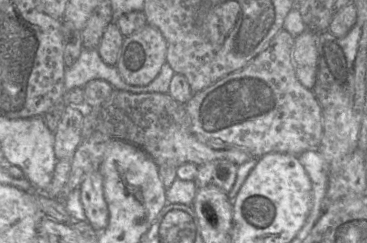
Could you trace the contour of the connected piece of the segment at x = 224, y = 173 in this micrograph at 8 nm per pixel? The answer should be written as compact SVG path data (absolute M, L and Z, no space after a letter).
M217 159L198 165L194 179L197 188L214 185L229 192L236 180L239 165L225 160Z

